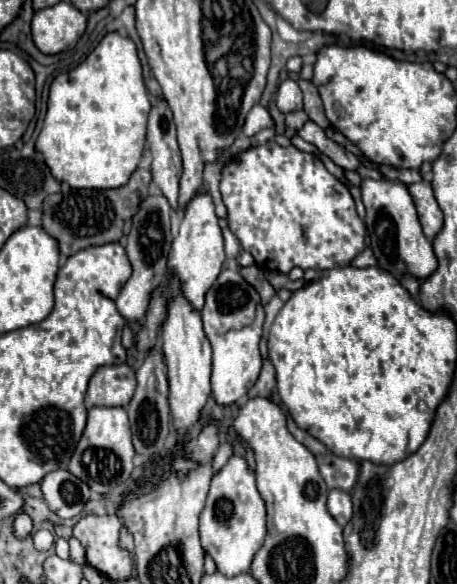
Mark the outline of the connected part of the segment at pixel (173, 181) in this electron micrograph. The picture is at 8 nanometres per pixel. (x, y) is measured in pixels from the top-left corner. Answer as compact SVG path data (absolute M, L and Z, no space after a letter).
M166 100L156 102L148 118L148 140L152 152L152 178L168 198L172 210L178 210L178 180L182 160L176 142L176 126Z

